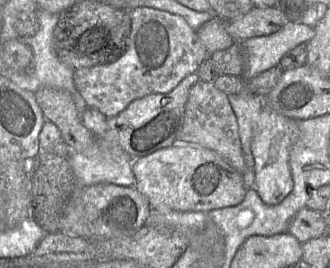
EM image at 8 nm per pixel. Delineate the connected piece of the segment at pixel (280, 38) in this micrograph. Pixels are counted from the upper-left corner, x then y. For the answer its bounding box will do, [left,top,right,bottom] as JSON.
[235,22,314,79]

